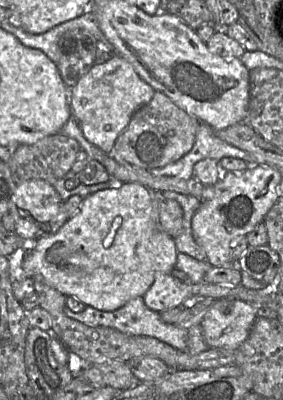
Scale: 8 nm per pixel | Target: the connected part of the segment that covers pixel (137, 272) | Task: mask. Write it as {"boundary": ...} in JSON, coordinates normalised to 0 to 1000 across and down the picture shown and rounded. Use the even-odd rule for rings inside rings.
{"boundary":[[[438,458],[420,470],[382,470],[382,473],[353,475],[353,478],[343,478],[343,480],[300,493],[290,510],[283,513],[283,520],[269,530],[269,535],[258,543],[251,543],[247,548],[240,548],[240,553],[198,583],[173,588],[166,593],[134,598],[124,605],[124,613],[117,615],[117,620],[110,625],[88,630],[88,638],[71,658],[71,685],[88,688],[95,693],[148,693],[148,698],[166,710],[173,710],[177,715],[184,715],[187,720],[194,720],[198,725],[216,730],[223,738],[265,743],[279,753],[286,753],[300,765],[322,765],[329,770],[357,775],[357,778],[406,778],[406,775],[435,768],[456,750],[481,745],[481,743],[505,743],[509,735],[519,730],[519,725],[530,720],[530,715],[541,710],[541,705],[548,700],[548,690],[555,685],[604,683],[611,678],[611,673],[622,670],[622,650],[625,650],[622,645],[625,645],[625,635],[629,635],[629,628],[625,628],[618,608],[615,608],[615,595],[608,595],[601,588],[594,588],[569,570],[569,565],[562,560],[555,508],[548,505],[541,480],[544,478],[530,475],[527,470],[519,470],[516,465],[509,465],[495,458]]]}

